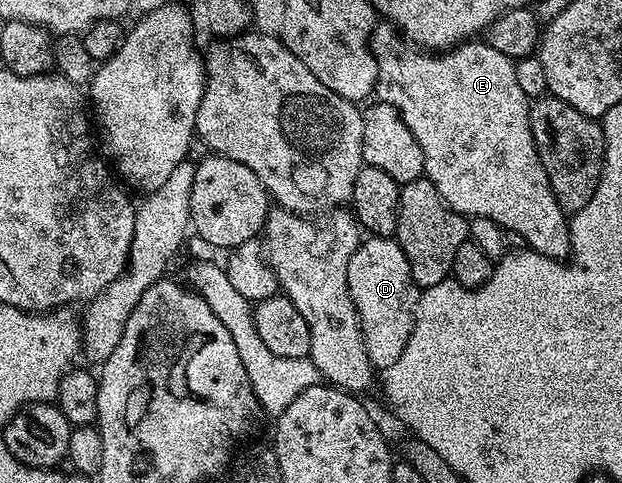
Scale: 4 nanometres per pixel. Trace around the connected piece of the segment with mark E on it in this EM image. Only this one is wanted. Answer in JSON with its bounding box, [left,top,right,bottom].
[370,21,572,260]

